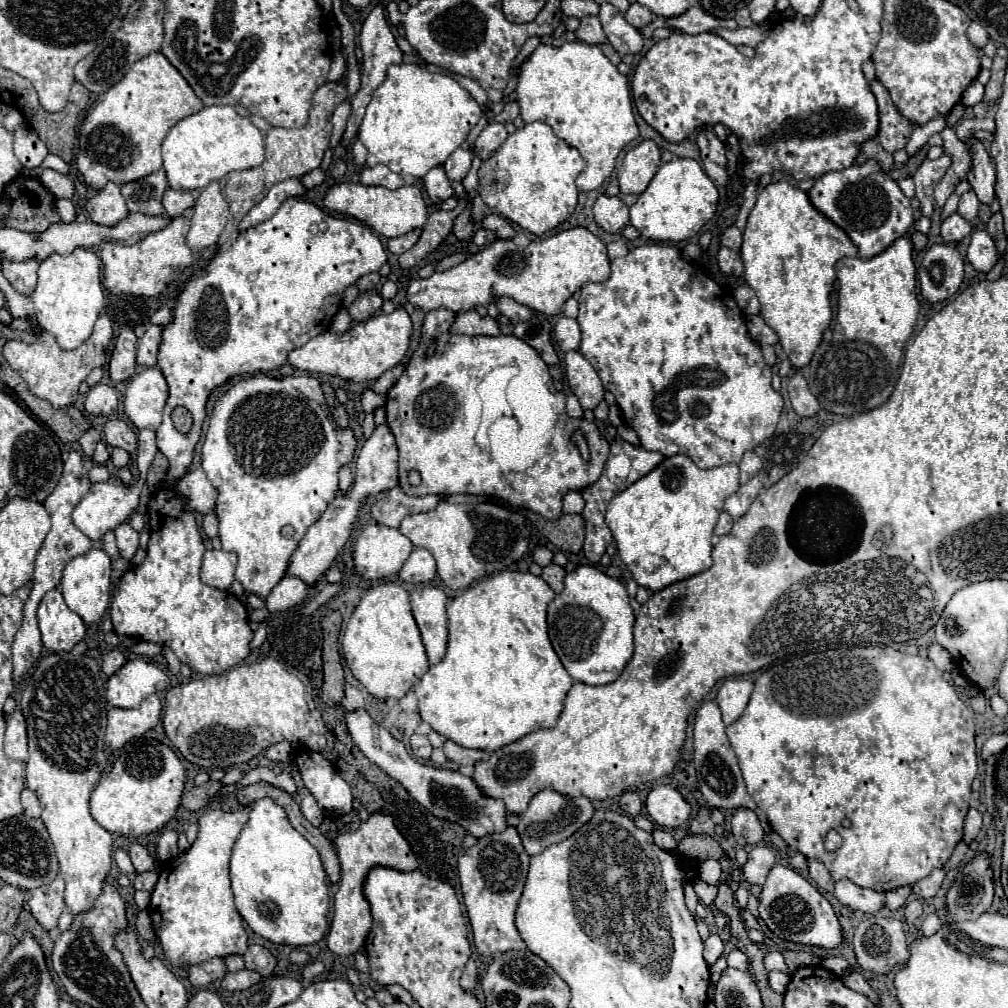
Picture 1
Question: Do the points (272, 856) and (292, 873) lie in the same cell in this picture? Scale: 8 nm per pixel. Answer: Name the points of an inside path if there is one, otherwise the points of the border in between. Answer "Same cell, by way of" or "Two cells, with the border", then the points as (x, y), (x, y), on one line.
Same cell, by way of (285, 863)

